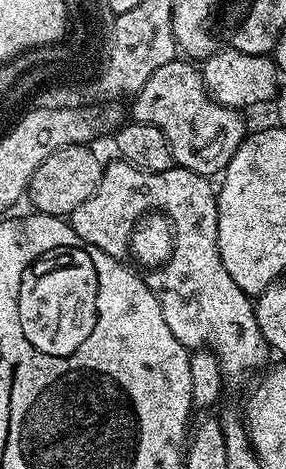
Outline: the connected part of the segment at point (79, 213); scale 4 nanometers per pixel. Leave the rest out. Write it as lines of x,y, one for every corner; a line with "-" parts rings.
118,157
103,169
96,192
70,213
72,229
109,257
126,260
135,225
148,213
162,213
175,228
171,256
162,267
146,272
149,289
165,313
173,337
188,349
199,349
215,339
213,350
224,376
247,375
258,367
266,368
269,348
257,325
252,296
245,294
225,273
217,241
217,187
208,176
172,165
161,173
149,173

